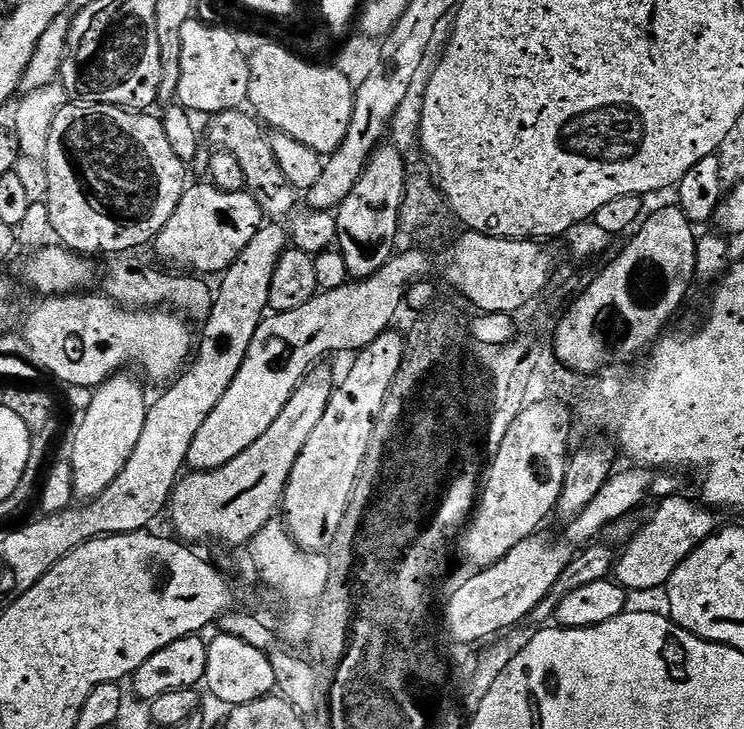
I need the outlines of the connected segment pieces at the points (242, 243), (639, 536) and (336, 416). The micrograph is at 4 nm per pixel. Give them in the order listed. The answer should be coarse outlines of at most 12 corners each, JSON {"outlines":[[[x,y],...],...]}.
{"outlines":[[[185,187],[159,263],[224,273],[266,217],[247,190]],[[666,496],[614,560],[629,593],[663,589],[717,513]],[[405,337],[355,353],[288,479],[282,520],[327,553]]]}

